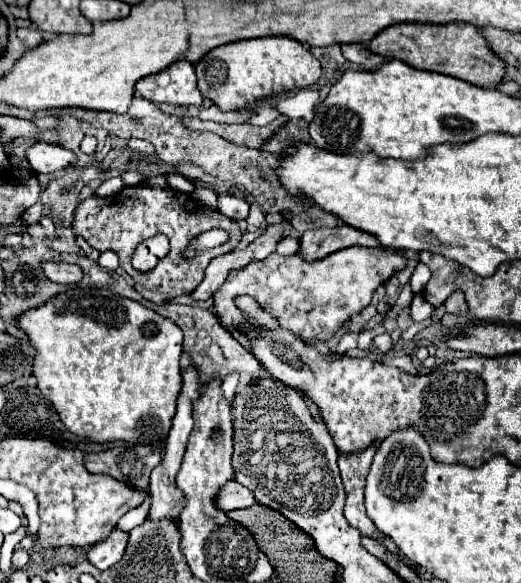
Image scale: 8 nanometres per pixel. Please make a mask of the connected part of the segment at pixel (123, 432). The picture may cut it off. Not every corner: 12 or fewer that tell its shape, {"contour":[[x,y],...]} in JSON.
{"contour":[[106,288],[16,316],[72,434],[168,434],[182,330]]}

